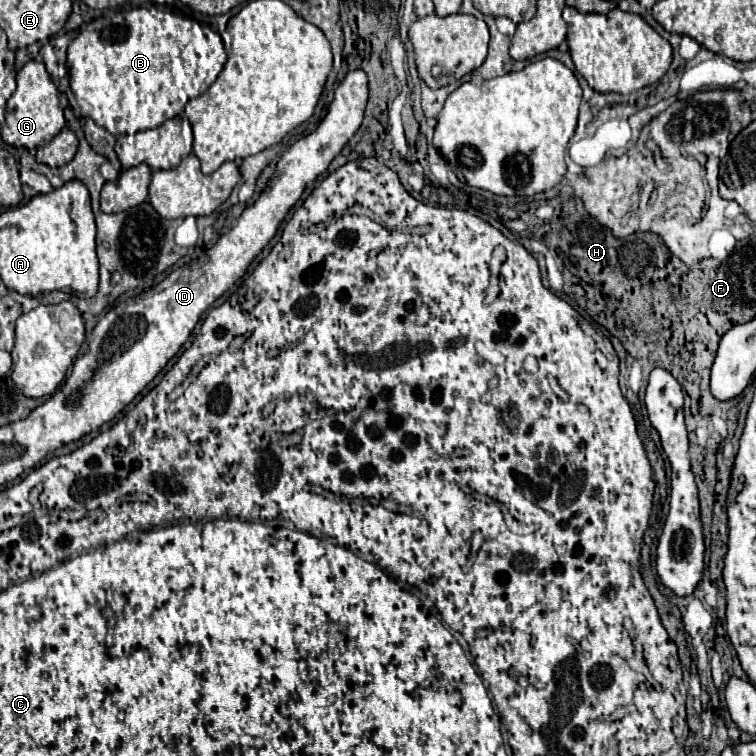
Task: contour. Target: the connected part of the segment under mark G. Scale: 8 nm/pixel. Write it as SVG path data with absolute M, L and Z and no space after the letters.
M31 60L17 72L17 90L7 102L5 126L1 128L1 136L7 144L15 148L35 150L43 144L49 144L55 134L65 126L63 110L59 107L59 90L53 84L51 76L45 70L43 62Z

